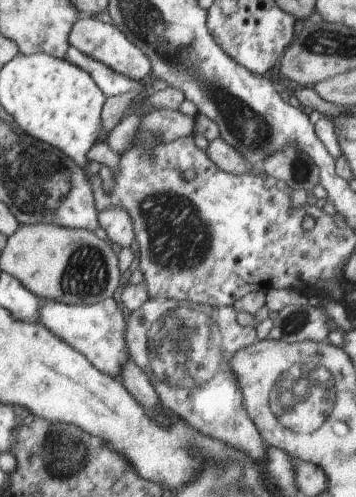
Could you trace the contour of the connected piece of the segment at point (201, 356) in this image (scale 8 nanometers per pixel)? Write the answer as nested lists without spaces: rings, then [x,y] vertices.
[[[170,299],[146,300],[140,308],[130,311],[126,320],[124,340],[128,360],[132,360],[150,378],[158,392],[161,406],[203,435],[220,439],[259,463],[265,461],[268,446],[262,442],[255,424],[249,419],[242,404],[241,387],[237,384],[237,377],[230,370],[230,359],[234,354],[257,342],[254,327],[240,326],[238,312],[231,306],[212,308],[209,304],[188,301],[179,303],[178,300]]]

